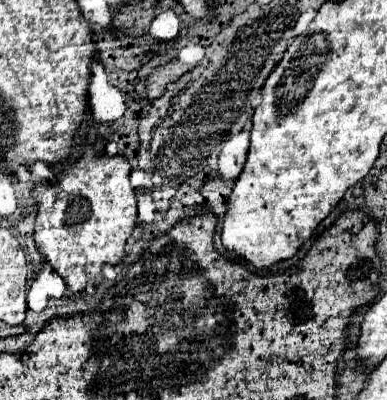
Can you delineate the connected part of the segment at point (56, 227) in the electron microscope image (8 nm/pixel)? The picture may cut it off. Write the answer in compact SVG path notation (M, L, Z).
M87 142L83 156L57 176L57 182L49 186L37 186L33 198L37 200L39 212L35 222L35 246L39 254L51 264L51 268L63 278L67 288L77 294L87 286L97 286L103 282L103 264L119 264L125 258L125 244L137 226L137 196L129 184L131 166L125 156L105 156L95 144Z

